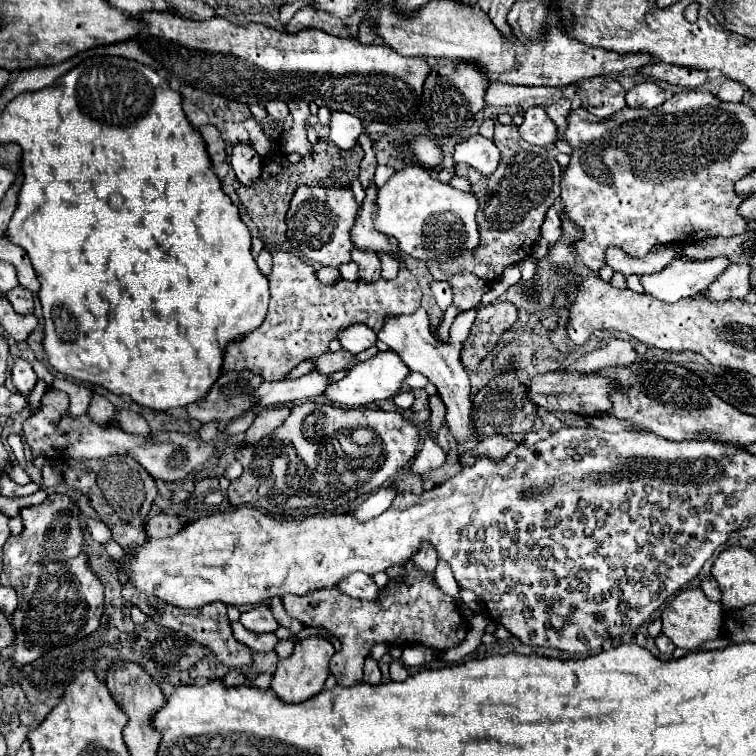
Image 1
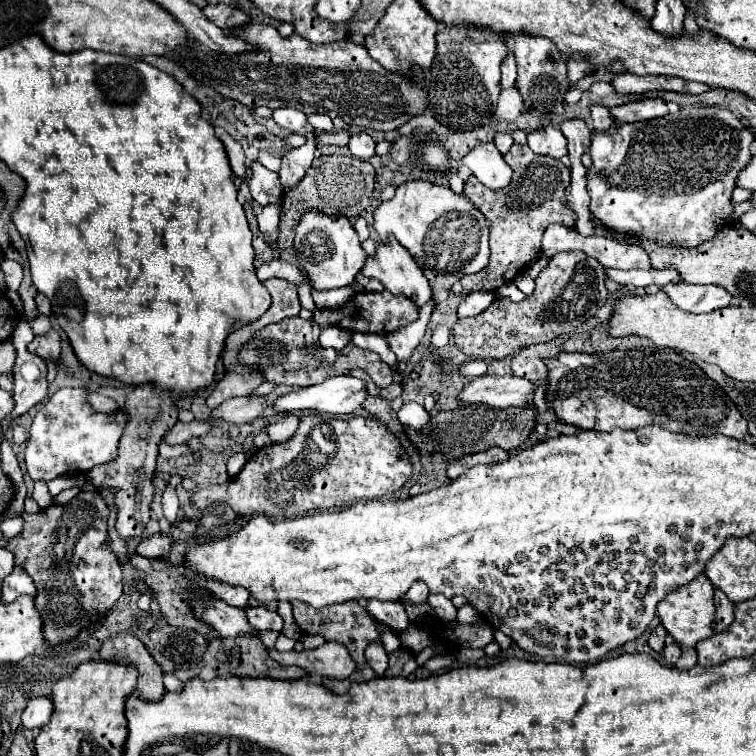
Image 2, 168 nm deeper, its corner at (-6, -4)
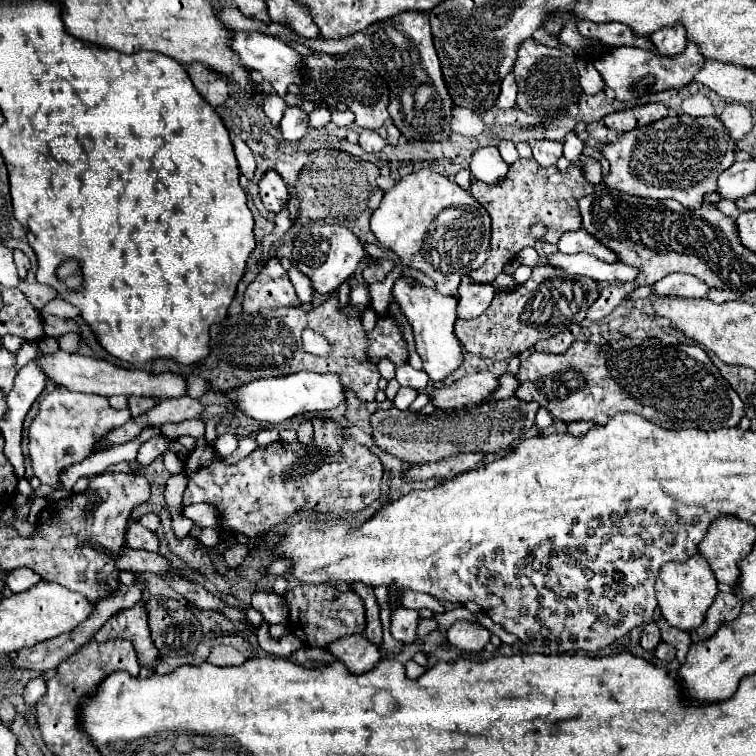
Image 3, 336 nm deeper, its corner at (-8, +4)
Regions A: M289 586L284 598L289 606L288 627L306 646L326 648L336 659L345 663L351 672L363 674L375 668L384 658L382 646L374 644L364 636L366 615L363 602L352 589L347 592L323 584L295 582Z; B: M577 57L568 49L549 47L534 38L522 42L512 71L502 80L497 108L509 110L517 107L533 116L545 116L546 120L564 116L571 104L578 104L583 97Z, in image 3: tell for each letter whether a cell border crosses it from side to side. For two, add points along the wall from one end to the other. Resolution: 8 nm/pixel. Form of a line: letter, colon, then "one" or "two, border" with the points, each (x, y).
A: two, border (363, 634), (355, 633), (339, 637), (327, 647)
B: two, border (512, 71), (517, 84), (516, 106)

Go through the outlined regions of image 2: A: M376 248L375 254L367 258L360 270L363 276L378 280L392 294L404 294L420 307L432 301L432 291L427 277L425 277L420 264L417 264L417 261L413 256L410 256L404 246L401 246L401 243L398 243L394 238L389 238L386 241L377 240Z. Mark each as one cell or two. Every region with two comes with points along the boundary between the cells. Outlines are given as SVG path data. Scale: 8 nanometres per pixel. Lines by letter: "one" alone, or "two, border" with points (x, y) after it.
A: one

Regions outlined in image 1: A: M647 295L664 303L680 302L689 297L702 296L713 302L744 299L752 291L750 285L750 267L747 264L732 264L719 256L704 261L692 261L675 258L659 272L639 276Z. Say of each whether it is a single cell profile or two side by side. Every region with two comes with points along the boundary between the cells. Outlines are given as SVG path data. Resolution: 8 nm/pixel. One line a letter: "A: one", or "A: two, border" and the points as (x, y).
A: two, border (730, 263), (701, 291), (701, 295)

